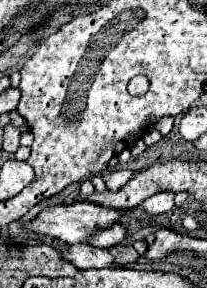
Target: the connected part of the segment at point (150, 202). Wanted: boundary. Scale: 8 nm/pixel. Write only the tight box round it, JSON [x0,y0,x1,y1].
[142,192,174,214]

